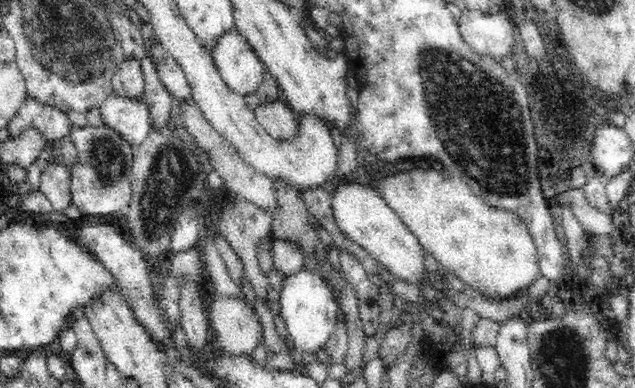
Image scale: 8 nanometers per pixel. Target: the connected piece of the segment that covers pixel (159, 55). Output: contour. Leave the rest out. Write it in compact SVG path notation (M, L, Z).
M161 44L152 45L154 61L158 64L160 80L170 94L178 101L194 101L193 90L188 82L186 73L176 60L163 48Z

